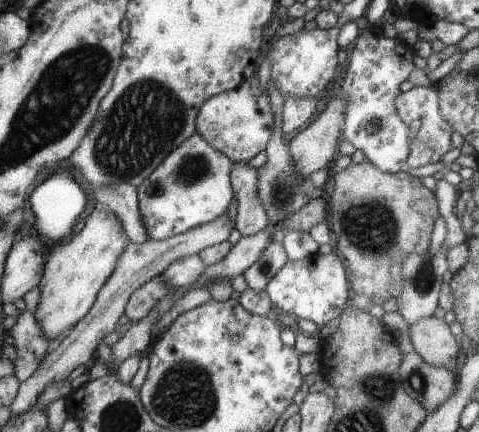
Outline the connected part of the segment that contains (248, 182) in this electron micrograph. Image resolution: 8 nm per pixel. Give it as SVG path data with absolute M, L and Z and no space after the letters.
M241 161L232 163L229 180L237 202L234 228L242 236L259 232L267 224L267 215L257 198L257 171Z

